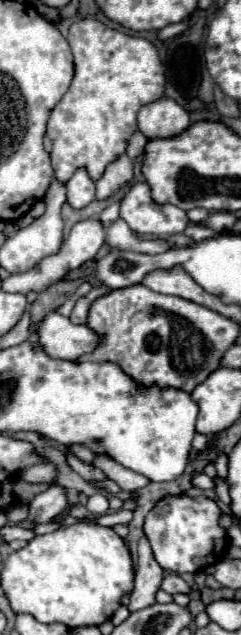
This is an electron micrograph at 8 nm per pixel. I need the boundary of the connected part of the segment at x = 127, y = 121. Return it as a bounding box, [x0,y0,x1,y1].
[47,18,165,182]

